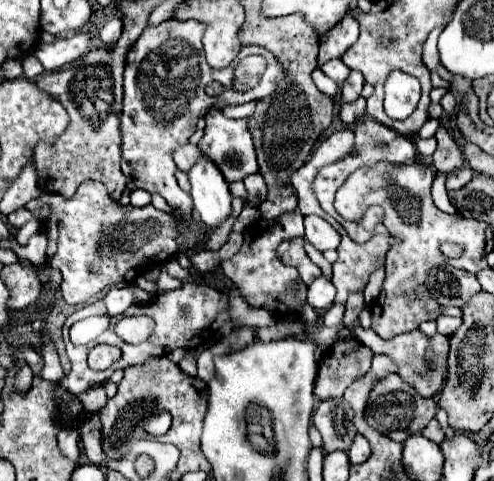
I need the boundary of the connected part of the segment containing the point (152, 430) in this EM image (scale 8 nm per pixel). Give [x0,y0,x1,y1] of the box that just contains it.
[144,411,170,437]

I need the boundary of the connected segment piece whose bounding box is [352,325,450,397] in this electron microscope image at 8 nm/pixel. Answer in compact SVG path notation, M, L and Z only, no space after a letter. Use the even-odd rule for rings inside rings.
M360 325L352 327L356 339L366 345L368 349L372 349L372 353L384 353L388 357L392 357L398 365L398 375L404 377L404 381L408 381L410 385L416 387L416 391L420 391L420 395L426 395L426 397L434 397L440 389L442 389L442 383L446 379L446 355L448 355L448 345L450 345L450 339L436 333L434 339L428 339L422 331L410 331L410 333L402 333L402 335L396 335L392 339L382 339L378 337L372 329L364 329ZM426 349L434 349L436 357L438 357L438 365L436 365L436 371L430 371L426 369L426 363L424 363L424 353Z

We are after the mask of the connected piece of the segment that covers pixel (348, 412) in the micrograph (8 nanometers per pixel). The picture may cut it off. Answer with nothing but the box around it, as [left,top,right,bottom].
[312,399,356,451]

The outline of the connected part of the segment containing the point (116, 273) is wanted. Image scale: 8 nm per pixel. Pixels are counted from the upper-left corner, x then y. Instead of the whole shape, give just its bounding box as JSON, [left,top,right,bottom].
[26,181,202,305]

